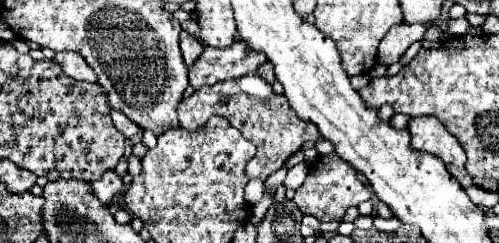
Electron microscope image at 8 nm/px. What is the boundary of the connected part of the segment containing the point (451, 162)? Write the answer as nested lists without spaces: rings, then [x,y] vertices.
[[[416,117],[410,119],[410,135],[412,135],[412,147],[416,151],[432,153],[440,157],[448,169],[448,173],[458,179],[458,183],[468,189],[474,187],[474,179],[466,173],[466,153],[458,139],[452,137],[452,133],[446,131],[446,127],[436,117]]]

